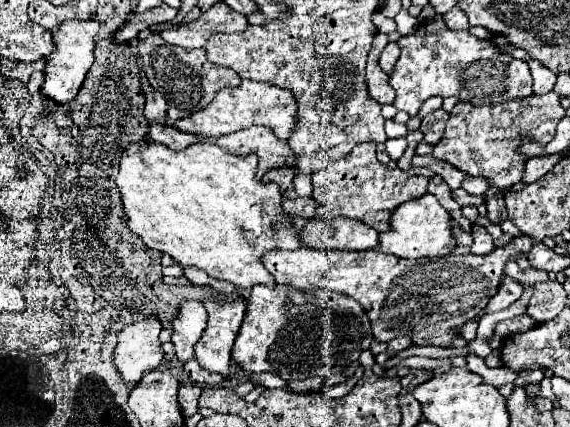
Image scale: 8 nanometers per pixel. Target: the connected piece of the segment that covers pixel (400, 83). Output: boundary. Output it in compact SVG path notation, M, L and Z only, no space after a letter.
M445 22L421 24L413 34L401 36L397 44L401 56L389 82L397 94L393 106L405 110L409 118L417 116L421 102L429 96L455 96L473 106L497 106L531 94L533 80L527 62L517 60L507 52L499 52L491 40L479 40L467 32L453 32Z

